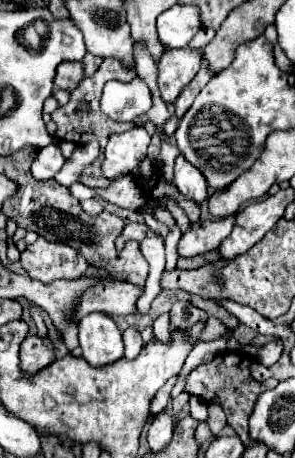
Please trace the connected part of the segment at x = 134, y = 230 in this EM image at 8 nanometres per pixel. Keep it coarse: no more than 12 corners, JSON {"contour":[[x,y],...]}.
{"contour":[[130,223],[124,227],[118,245],[124,241],[141,242],[148,231],[145,223]]}

